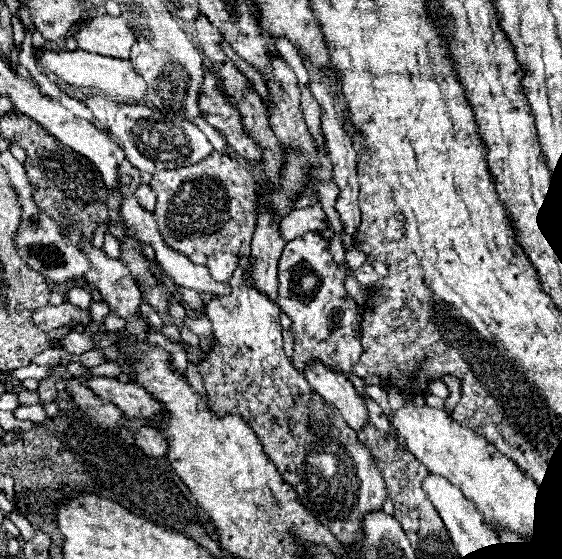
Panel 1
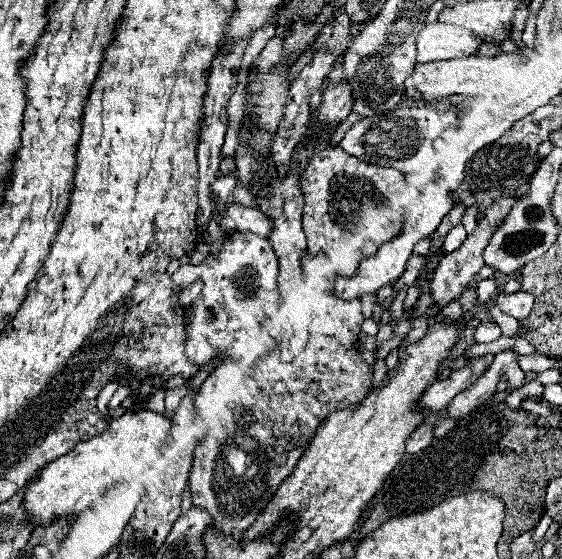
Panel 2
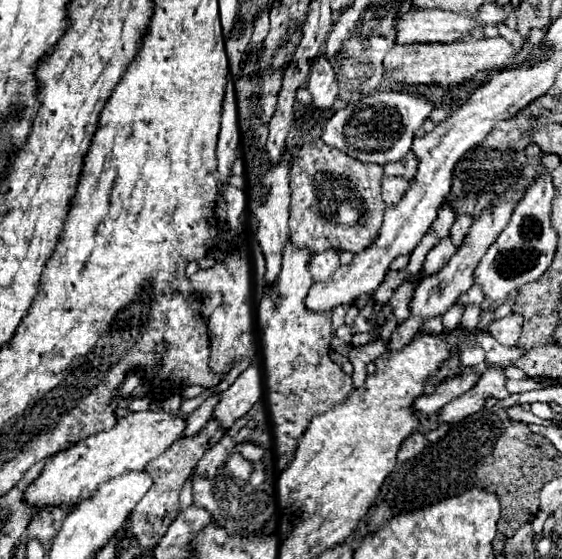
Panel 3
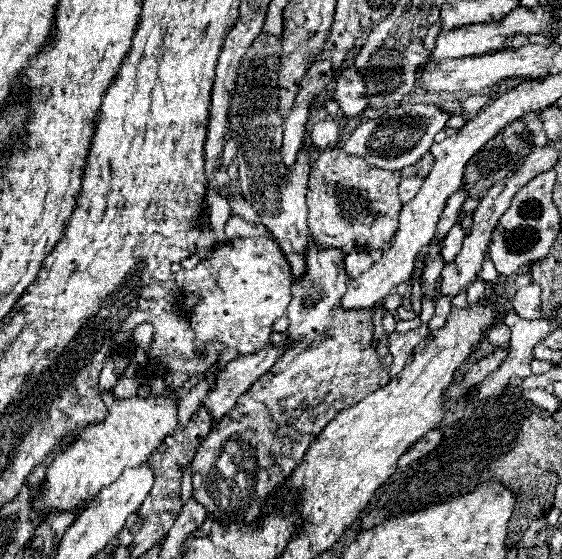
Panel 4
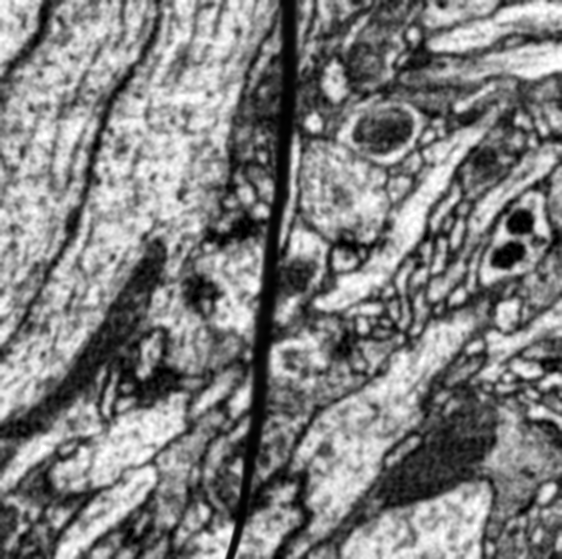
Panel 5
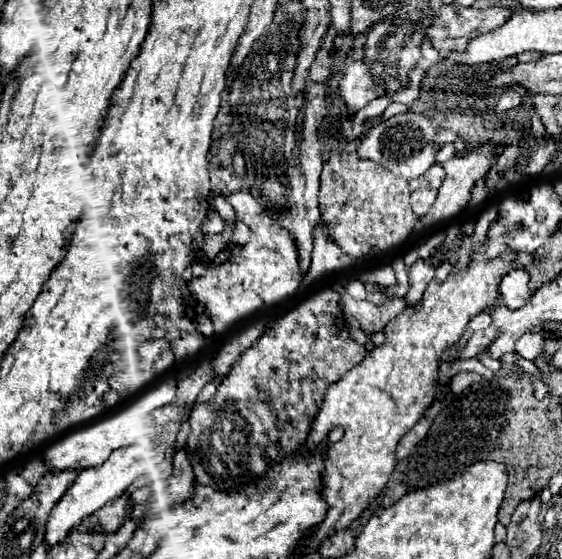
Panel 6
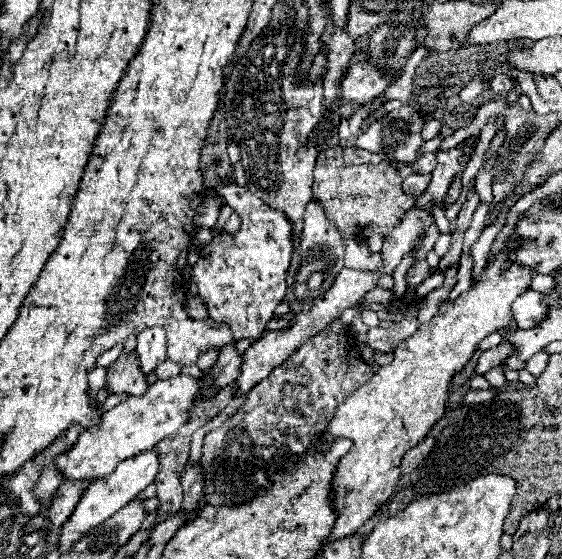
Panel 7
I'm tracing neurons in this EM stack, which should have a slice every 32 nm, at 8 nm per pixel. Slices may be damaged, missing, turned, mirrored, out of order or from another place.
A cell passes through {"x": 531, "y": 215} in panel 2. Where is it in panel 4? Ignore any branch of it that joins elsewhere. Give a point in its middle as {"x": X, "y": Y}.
{"x": 525, "y": 233}

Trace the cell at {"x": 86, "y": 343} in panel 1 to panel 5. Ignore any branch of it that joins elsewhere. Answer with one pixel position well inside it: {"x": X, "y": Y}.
{"x": 477, "y": 346}

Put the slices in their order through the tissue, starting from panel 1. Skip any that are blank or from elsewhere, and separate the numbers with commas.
1, 2, 3, 4, 5, 6, 7

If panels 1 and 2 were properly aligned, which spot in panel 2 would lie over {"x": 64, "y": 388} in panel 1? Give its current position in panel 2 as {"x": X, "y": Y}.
{"x": 497, "y": 380}

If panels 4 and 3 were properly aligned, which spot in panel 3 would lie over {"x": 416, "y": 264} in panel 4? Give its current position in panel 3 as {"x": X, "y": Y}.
{"x": 390, "y": 275}

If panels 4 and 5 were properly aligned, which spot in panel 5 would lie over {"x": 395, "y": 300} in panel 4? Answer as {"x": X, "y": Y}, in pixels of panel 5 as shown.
{"x": 373, "y": 307}

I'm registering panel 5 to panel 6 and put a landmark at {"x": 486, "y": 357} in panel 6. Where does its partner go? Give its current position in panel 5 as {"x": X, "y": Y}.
{"x": 480, "y": 379}

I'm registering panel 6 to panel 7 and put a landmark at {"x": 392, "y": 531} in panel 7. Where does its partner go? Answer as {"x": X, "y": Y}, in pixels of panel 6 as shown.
{"x": 389, "y": 521}

